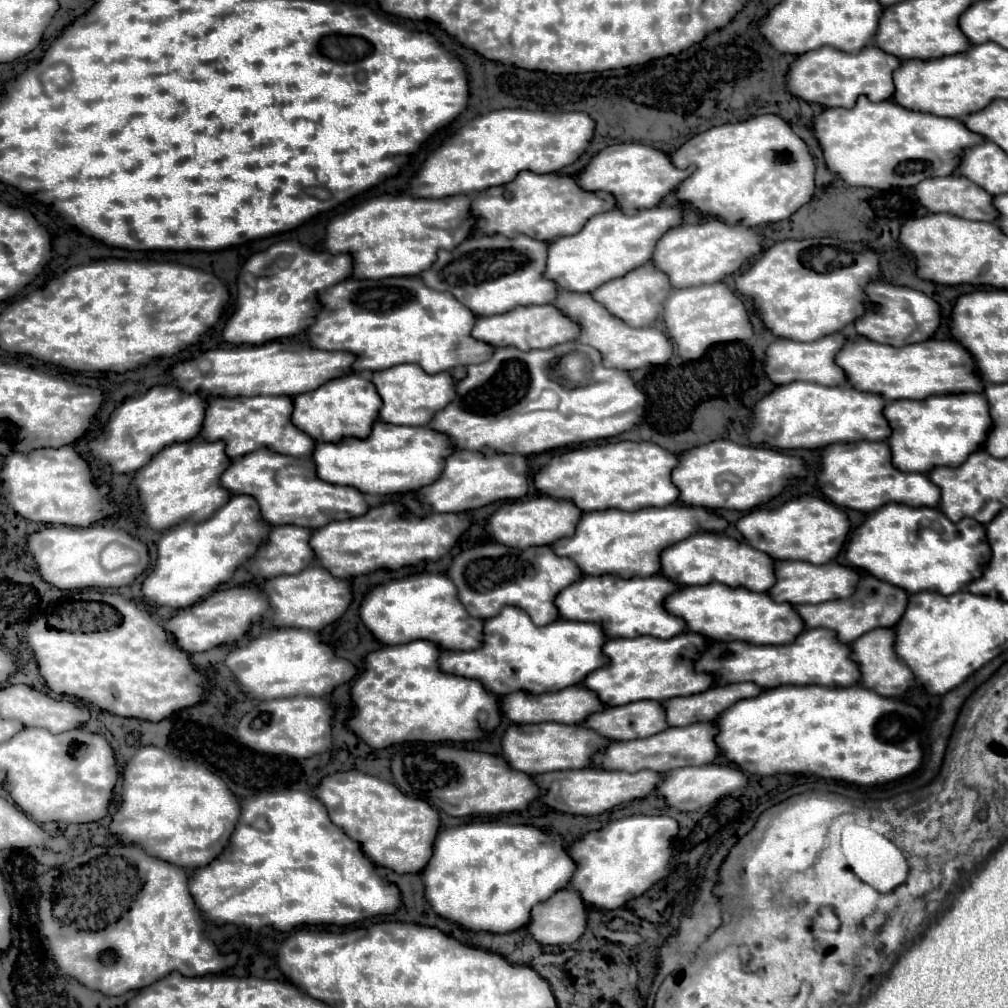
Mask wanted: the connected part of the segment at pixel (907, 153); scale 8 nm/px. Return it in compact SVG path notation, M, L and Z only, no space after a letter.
M859 97L853 109L825 109L813 119L813 135L823 149L823 159L837 179L843 179L851 187L871 187L871 189L895 189L895 187L915 187L919 181L929 177L947 177L955 171L965 147L983 141L981 135L971 133L961 121L935 117L929 113L909 111L893 101L873 103L867 97Z

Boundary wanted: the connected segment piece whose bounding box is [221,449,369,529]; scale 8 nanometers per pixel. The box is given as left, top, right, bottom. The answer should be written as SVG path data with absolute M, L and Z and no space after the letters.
M265 449L235 459L225 469L221 485L231 495L251 495L253 499L257 499L261 519L269 525L297 525L303 529L317 529L331 521L359 517L369 509L361 491L317 479L313 461L309 457L297 459Z

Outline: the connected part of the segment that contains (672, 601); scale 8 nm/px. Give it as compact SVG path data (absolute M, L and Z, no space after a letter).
M709 583L701 587L679 587L679 593L671 593L663 607L669 613L675 613L675 617L683 617L687 621L687 627L691 633L699 633L713 641L751 641L753 645L787 645L791 643L805 627L795 609L787 603L775 603L767 593L753 593L743 587L731 589L723 583Z

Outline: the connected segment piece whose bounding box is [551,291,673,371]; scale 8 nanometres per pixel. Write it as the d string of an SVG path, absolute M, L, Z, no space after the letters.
M557 291L557 297L551 305L555 305L565 317L569 317L571 321L575 321L575 325L579 325L579 337L575 341L595 347L603 355L603 365L607 365L607 367L633 371L633 369L641 369L645 365L663 365L673 351L669 339L665 337L665 333L661 329L657 329L657 327L633 329L633 327L625 325L623 321L615 319L613 315L609 315L597 301L593 301L593 297L589 293Z

